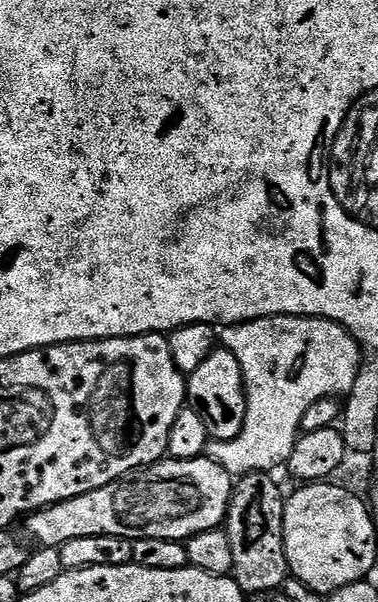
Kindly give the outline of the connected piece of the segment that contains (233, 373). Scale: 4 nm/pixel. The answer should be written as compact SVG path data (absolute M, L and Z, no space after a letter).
M216 349L200 364L200 369L189 372L186 381L188 406L200 413L204 429L208 429L211 440L228 441L234 439L240 429L244 429L246 416L246 383L242 379L240 361L231 351Z

